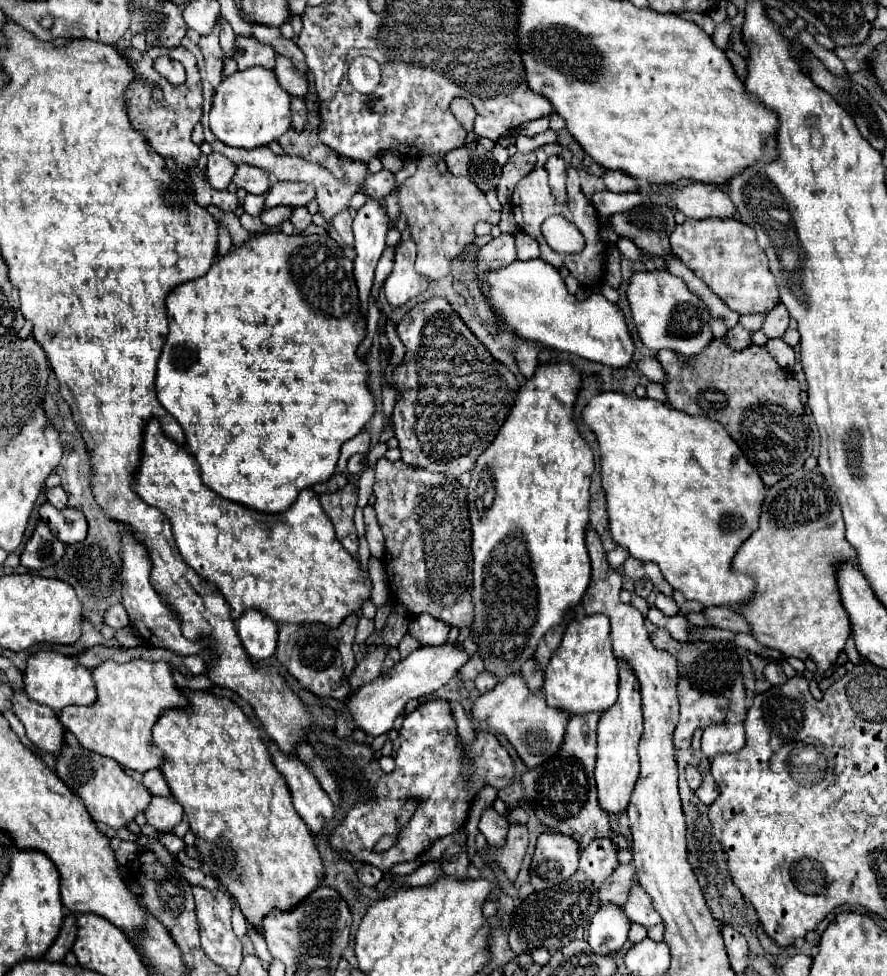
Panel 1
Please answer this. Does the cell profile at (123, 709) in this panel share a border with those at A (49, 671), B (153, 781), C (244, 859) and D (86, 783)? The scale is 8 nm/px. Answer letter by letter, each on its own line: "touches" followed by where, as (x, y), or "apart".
A: touches (88, 704)
B: touches (150, 769)
C: touches (158, 718)
D: touches (103, 755)

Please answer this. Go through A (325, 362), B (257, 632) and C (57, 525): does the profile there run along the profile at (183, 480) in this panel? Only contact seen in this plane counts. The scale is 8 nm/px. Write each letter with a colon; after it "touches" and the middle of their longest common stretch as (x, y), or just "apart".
A: touches (231, 499)
B: touches (261, 612)
C: apart

